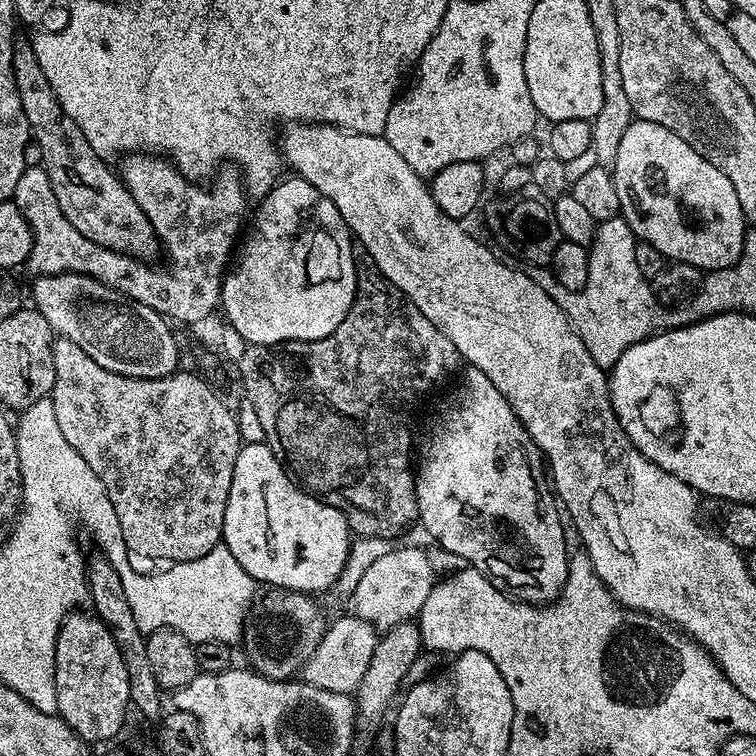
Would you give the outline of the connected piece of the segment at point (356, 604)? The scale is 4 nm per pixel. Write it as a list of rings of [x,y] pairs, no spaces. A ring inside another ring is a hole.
[[[389,547],[378,562],[367,568],[358,586],[350,593],[351,611],[359,620],[365,620],[377,630],[387,630],[402,622],[419,617],[422,606],[429,596],[432,585],[438,579],[432,569],[432,557],[420,548]]]

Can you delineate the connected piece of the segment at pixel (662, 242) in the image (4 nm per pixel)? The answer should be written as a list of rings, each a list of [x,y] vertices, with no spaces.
[[[633,119],[632,125],[626,130],[626,134],[622,134],[622,143],[618,145],[618,158],[614,158],[614,162],[610,165],[610,171],[614,178],[614,186],[618,190],[620,216],[628,223],[637,240],[645,240],[669,261],[676,264],[687,264],[689,269],[692,270],[704,268],[705,273],[717,272],[738,262],[738,258],[744,249],[746,231],[742,206],[738,206],[738,194],[734,194],[734,186],[730,182],[730,178],[726,178],[726,174],[722,174],[722,170],[718,170],[718,166],[714,166],[709,160],[702,158],[702,154],[698,154],[698,150],[694,150],[694,146],[690,146],[685,140],[678,138],[678,134],[674,134],[674,130],[666,130],[666,126],[658,126],[658,122]]]

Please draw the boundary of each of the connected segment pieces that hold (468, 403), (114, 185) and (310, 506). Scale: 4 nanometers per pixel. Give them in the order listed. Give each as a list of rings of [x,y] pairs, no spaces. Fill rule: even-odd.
[[[471,366],[465,367],[465,369],[464,377],[457,382],[456,389],[441,402],[440,409],[437,410],[436,417],[432,420],[432,429],[429,430],[428,437],[424,440],[424,449],[421,452],[419,449],[418,452],[418,467],[414,472],[418,524],[436,539],[435,543],[439,547],[450,550],[450,554],[458,554],[461,558],[466,558],[468,565],[476,568],[483,576],[488,577],[495,588],[499,588],[500,591],[508,593],[515,599],[523,600],[525,604],[543,606],[555,600],[564,589],[570,559],[570,551],[568,552],[568,546],[564,542],[565,521],[562,519],[557,497],[554,495],[553,489],[550,487],[549,477],[546,475],[546,461],[541,456],[540,449],[530,438],[530,434],[522,426],[522,422],[514,414],[510,402],[506,402],[502,390],[498,390],[498,386],[494,386],[494,382],[490,382],[490,378],[486,378],[486,374],[482,374],[482,370]]]
[[[17,39],[14,46],[14,78],[18,82],[18,98],[22,98],[22,110],[26,110],[26,122],[32,131],[32,140],[40,147],[40,160],[54,198],[70,226],[78,230],[90,242],[134,256],[138,260],[151,261],[152,255],[161,251],[160,238],[150,218],[131,196],[130,190],[114,171],[105,157],[99,156],[90,146],[86,134],[62,110],[42,66],[38,54],[32,48],[32,40]]]
[[[267,444],[241,447],[238,462],[234,462],[230,498],[226,498],[222,544],[253,580],[276,590],[324,592],[339,581],[353,539],[343,514],[304,491]]]

